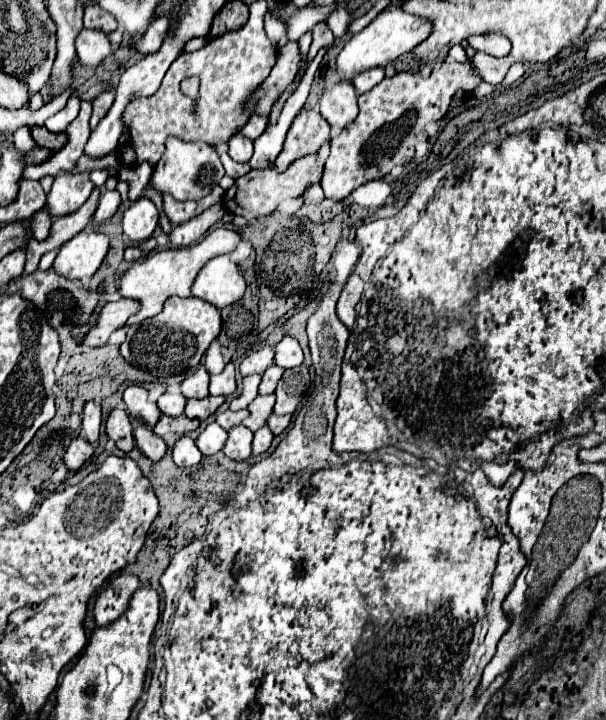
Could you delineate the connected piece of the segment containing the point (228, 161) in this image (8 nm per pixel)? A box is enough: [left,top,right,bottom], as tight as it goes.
[220,153,250,179]

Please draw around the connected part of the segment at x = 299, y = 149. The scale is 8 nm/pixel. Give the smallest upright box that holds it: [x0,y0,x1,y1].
[276,109,330,171]

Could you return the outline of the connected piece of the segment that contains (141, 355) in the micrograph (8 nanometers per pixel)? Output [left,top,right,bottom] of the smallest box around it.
[120,297,220,377]

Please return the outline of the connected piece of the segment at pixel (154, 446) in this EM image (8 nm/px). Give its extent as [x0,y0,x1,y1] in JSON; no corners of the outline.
[132,421,168,461]

